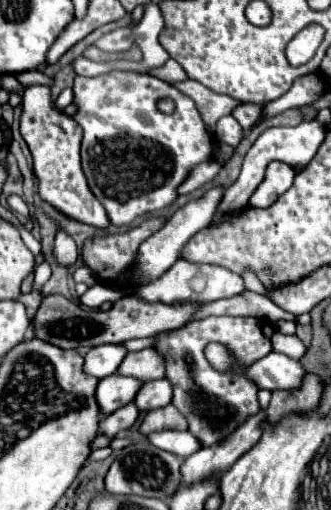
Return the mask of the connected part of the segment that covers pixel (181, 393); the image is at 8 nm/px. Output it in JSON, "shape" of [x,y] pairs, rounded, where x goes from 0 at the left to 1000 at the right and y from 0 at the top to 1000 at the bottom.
{"shape":[[[628,620],[610,627],[580,627],[532,647],[483,651],[465,659],[465,686],[477,686],[495,698],[495,722],[502,722],[502,745],[520,753],[526,776],[520,792],[538,800],[544,812],[568,824],[568,843],[598,859],[610,875],[640,875],[653,867],[683,863],[725,831],[737,831],[755,816],[785,808],[779,784],[773,784],[773,753],[761,753],[749,741],[725,737],[725,745],[701,749],[689,733],[653,729],[622,698],[616,682],[628,671],[671,671],[683,675],[713,698],[719,710],[749,718],[767,706],[804,698],[816,678],[816,659],[828,651],[828,639],[810,627],[785,624],[707,624],[707,620]]]}

